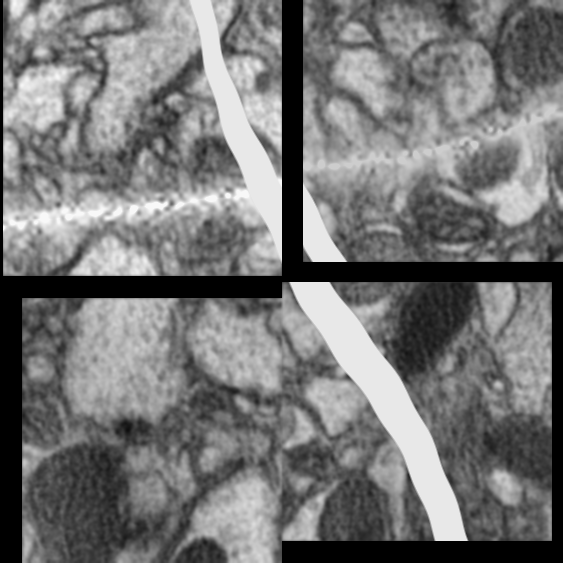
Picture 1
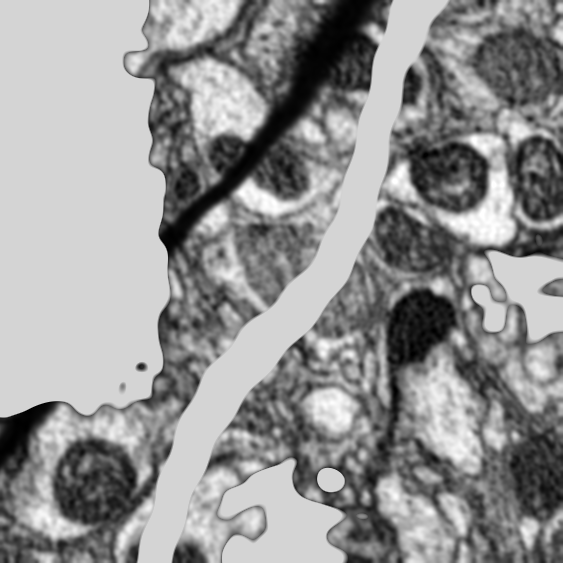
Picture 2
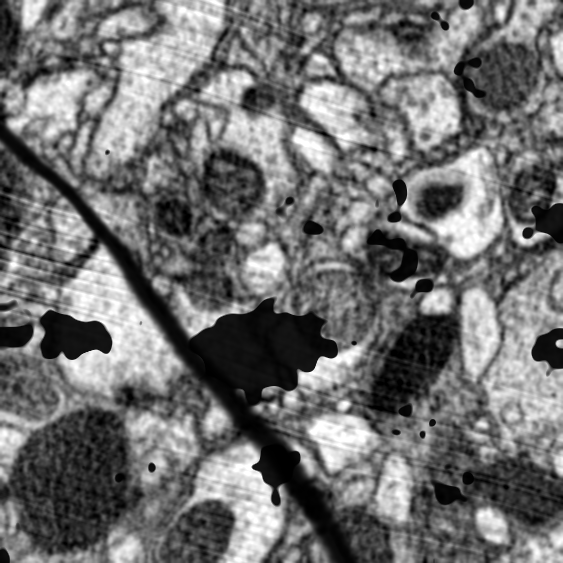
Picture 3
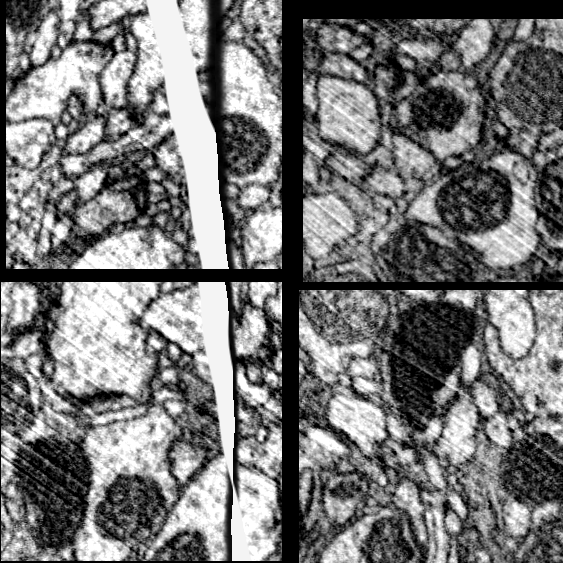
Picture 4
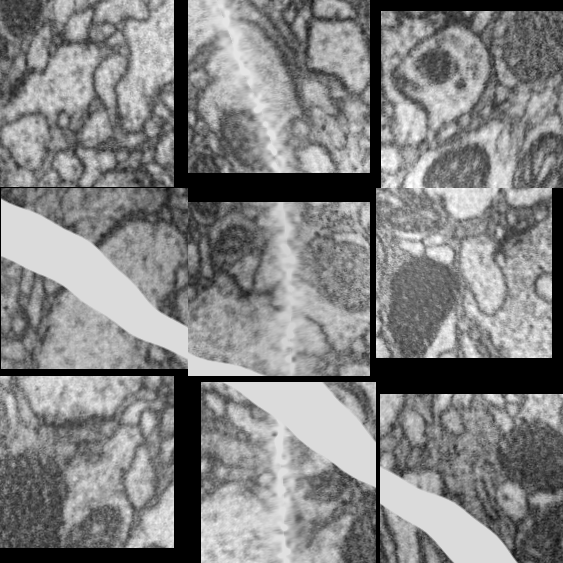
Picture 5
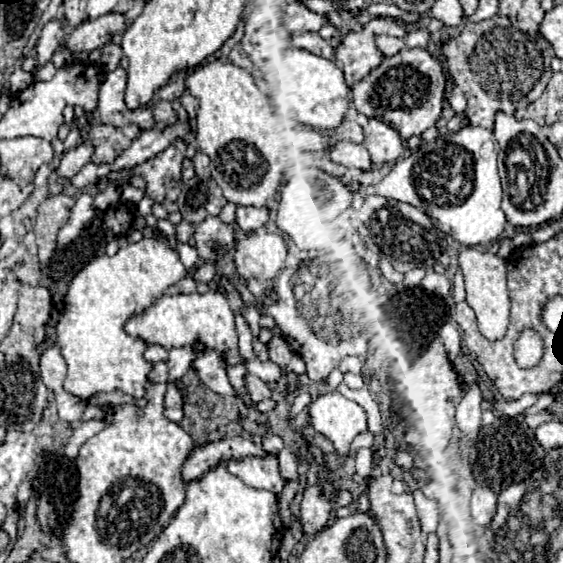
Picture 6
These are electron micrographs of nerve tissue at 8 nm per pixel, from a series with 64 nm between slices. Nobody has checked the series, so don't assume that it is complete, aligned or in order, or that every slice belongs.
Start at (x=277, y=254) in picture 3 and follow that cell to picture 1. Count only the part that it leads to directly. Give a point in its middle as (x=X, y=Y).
(x=268, y=254)

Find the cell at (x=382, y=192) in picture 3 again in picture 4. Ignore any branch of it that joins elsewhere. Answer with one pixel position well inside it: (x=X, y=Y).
(x=384, y=181)

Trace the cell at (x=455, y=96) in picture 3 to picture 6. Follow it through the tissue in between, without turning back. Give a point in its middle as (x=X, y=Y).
(x=407, y=92)

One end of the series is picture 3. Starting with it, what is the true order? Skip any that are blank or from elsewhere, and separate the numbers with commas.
3, 1, 5, 4, 6, 2

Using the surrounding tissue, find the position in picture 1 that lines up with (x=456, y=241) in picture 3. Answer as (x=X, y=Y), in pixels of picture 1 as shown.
(x=503, y=209)

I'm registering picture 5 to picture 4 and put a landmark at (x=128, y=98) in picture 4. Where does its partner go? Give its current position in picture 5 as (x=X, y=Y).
(x=122, y=99)

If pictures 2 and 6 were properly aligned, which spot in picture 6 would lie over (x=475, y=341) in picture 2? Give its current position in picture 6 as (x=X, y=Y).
(x=466, y=333)

